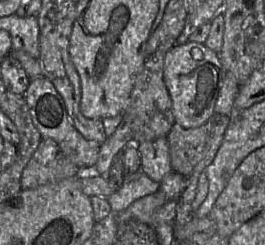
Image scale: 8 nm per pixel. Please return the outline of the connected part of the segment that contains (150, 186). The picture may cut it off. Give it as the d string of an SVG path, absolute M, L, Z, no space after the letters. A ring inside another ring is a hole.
M142 170L132 174L124 173L122 187L107 199L111 212L119 213L125 210L136 200L155 193L159 186L160 183L149 178Z

